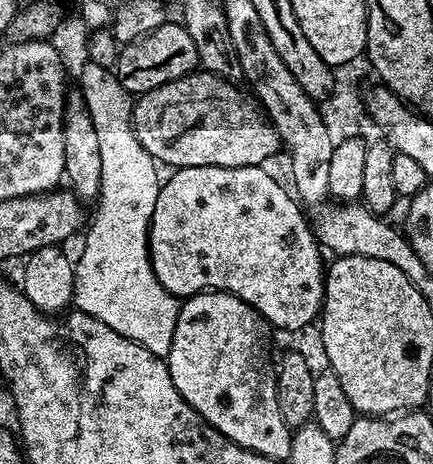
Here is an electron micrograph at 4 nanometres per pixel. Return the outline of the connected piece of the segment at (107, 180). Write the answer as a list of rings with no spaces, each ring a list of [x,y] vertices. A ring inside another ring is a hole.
[[[91,62],[85,65],[80,72],[78,88],[84,94],[94,130],[98,130],[98,150],[102,153],[102,186],[98,197],[100,209],[87,225],[86,235],[83,237],[84,249],[80,252],[80,260],[78,256],[74,264],[74,304],[79,311],[98,318],[98,322],[106,322],[110,330],[146,346],[150,354],[164,358],[174,342],[174,326],[178,322],[181,301],[160,285],[152,269],[152,260],[148,257],[148,231],[152,225],[154,202],[158,202],[162,183],[162,176],[156,173],[158,161],[142,146],[142,142],[138,142],[136,131],[132,128],[133,93],[124,89],[112,68],[103,68]]]

